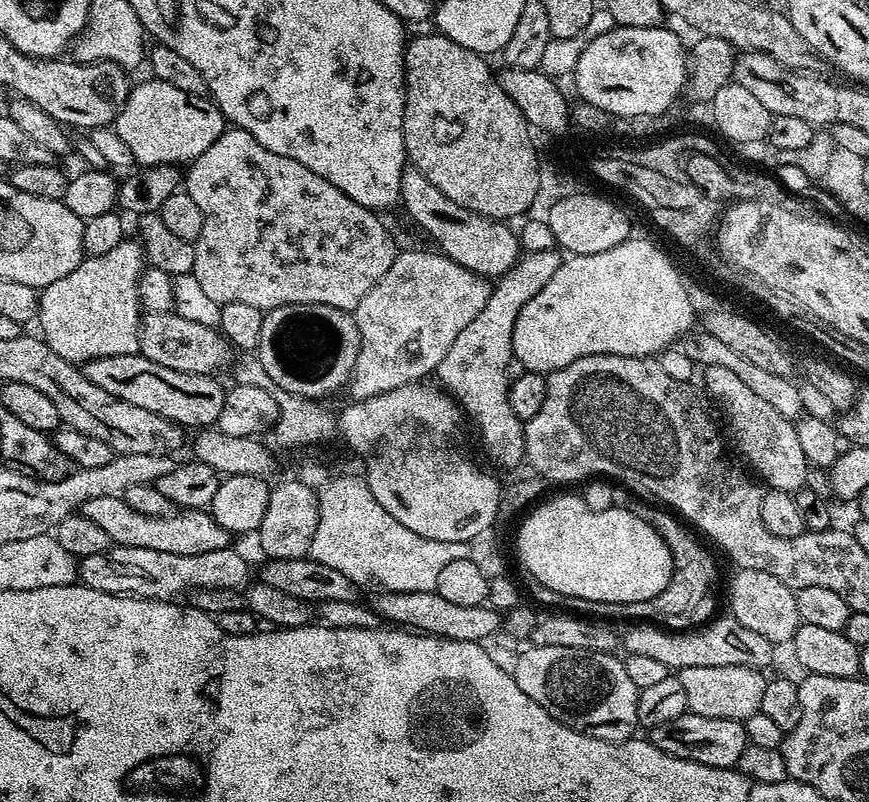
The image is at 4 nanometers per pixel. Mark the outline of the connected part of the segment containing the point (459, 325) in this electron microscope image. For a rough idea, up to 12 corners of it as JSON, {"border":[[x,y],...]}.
{"border":[[401,251],[354,315],[346,385],[369,400],[431,377],[493,285]]}

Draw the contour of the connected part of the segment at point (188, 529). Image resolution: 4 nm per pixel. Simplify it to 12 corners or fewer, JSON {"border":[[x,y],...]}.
{"border":[[119,496],[90,498],[82,515],[113,545],[206,554],[230,533],[208,510],[147,516]]}

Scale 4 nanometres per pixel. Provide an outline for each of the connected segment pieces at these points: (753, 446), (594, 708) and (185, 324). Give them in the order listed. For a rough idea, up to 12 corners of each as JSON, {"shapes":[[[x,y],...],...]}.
{"shapes":[[[726,366],[703,391],[769,489],[795,494],[810,465],[796,424]],[[528,646],[518,690],[567,728],[621,744],[640,689],[611,652]],[[175,310],[141,315],[139,355],[216,376],[234,364],[219,327]]]}

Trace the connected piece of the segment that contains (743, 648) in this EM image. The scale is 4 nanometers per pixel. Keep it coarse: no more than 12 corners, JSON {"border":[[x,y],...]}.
{"border":[[730,614],[691,630],[640,622],[625,653],[670,670],[767,669],[773,645]]}

